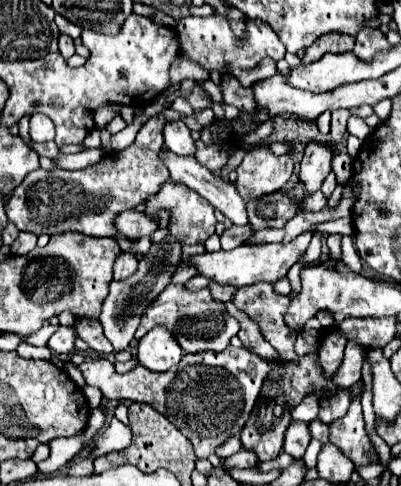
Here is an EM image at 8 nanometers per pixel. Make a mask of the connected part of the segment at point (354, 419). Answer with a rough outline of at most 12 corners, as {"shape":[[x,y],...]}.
{"shape":[[359,398],[329,424],[329,442],[355,464],[375,464]]}

